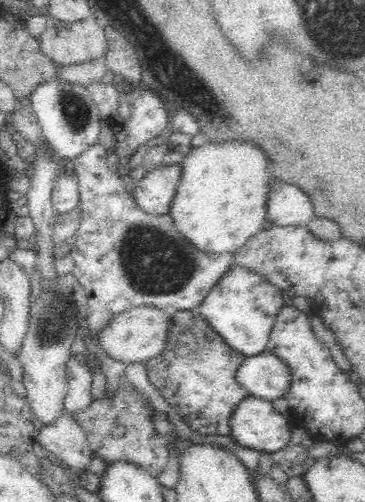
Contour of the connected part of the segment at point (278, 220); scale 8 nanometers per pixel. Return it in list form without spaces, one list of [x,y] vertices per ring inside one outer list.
[[[274,179],[267,200],[268,225],[308,225],[314,218],[313,201],[301,187]]]

